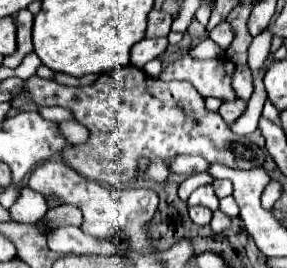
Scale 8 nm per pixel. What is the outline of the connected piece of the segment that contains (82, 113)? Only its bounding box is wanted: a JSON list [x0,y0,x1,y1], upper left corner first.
[24,66,270,186]

